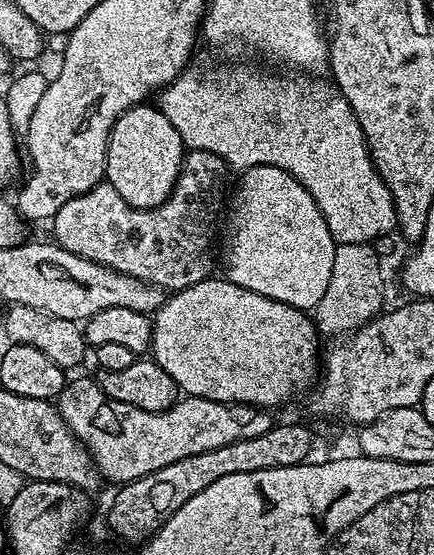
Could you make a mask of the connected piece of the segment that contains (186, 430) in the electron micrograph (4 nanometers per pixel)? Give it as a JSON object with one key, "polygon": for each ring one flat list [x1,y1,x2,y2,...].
{"polygon":[[92,378,66,382,55,406,67,429,85,446,98,475,102,480,110,479,113,485,147,477,155,469,175,465,175,461,195,457,195,453,207,453,207,449,231,445,231,441,266,435,275,426,268,410,250,407,248,403,220,403,192,397,178,398,165,411,147,413,147,409,135,409,135,405,123,405,123,401,107,397]]}

